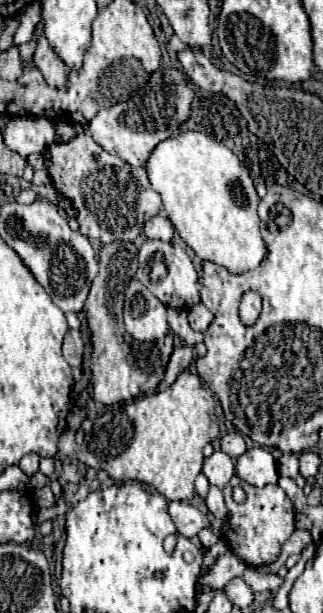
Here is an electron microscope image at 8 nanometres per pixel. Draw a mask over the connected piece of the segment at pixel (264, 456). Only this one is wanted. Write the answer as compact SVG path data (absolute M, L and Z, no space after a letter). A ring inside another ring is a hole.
M252 447L238 457L236 475L250 485L264 487L268 483L278 483L278 465L268 449Z

